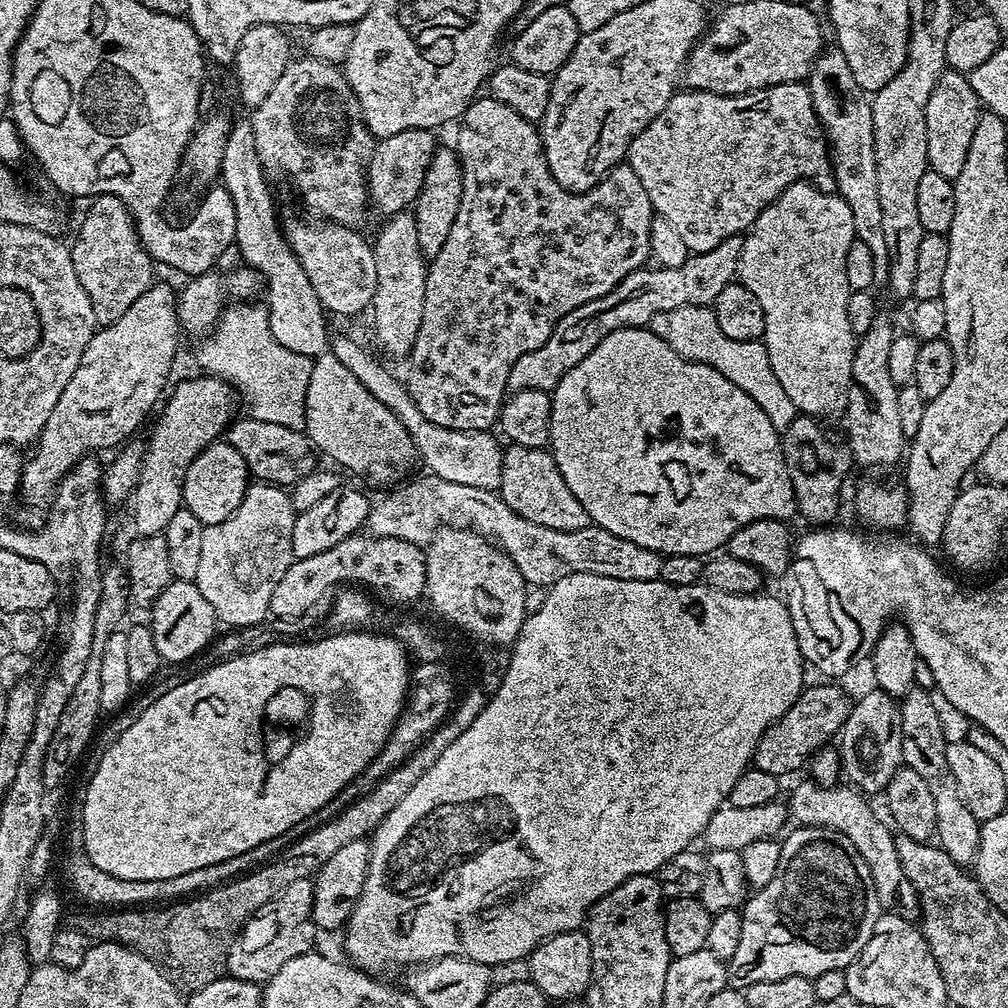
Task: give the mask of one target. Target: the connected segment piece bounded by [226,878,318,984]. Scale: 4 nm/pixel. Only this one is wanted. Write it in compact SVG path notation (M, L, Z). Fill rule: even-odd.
M309 878L290 882L266 906L262 906L244 924L233 943L226 965L227 975L236 980L260 984L276 975L286 962L313 949L318 929L313 922L313 888Z

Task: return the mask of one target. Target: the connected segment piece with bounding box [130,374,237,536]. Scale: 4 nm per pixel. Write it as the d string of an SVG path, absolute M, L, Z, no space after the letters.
M199 375L182 381L176 389L173 387L172 397L170 392L159 409L160 417L159 412L155 417L148 452L146 448L140 461L140 477L130 497L135 531L141 536L159 536L166 530L170 518L174 518L183 505L184 479L190 462L194 462L204 448L217 443L234 419L232 407L237 397L232 385L218 376Z

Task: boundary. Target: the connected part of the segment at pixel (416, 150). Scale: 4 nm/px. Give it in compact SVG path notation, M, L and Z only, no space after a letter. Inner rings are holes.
M426 128L402 130L375 141L372 157L366 165L366 185L369 201L384 211L384 214L401 212L416 201L431 156L436 152L437 133Z

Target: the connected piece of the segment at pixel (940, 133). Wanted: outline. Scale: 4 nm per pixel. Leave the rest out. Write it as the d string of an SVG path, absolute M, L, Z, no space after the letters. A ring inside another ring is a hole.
M946 70L938 78L934 90L930 90L930 102L926 102L926 154L928 167L942 174L942 178L955 182L962 174L962 165L966 154L970 154L970 142L974 138L974 129L978 127L978 118L982 105L974 86L970 86L967 75L962 72Z

